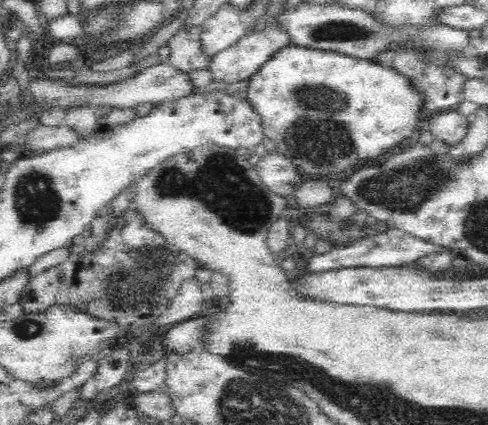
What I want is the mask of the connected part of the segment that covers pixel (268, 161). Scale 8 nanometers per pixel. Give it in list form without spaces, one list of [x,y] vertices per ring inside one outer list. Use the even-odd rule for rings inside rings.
[[[270,151],[266,156],[261,157],[255,168],[272,192],[280,196],[288,196],[297,189],[297,169],[284,155]]]

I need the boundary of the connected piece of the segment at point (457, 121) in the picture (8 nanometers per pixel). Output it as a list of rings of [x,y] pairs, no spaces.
[[[446,110],[430,118],[426,126],[433,140],[444,142],[446,146],[452,147],[466,138],[470,121],[471,119],[464,117],[458,111]]]

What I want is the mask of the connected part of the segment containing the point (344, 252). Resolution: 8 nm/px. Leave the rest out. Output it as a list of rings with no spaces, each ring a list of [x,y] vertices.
[[[388,229],[383,233],[376,233],[353,241],[348,241],[343,245],[336,245],[328,252],[315,255],[311,253],[307,261],[306,270],[311,273],[328,272],[339,268],[382,268],[382,267],[408,267],[416,260],[432,254],[441,249],[440,246],[432,242],[426,242],[412,236],[410,233],[400,229]]]

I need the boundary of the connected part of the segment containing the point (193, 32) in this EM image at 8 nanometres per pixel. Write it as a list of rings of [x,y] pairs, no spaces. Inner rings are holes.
[[[186,25],[178,28],[177,33],[168,42],[172,53],[169,55],[167,63],[185,73],[209,68],[211,58],[206,58],[200,50],[201,32],[202,27],[198,25]]]

